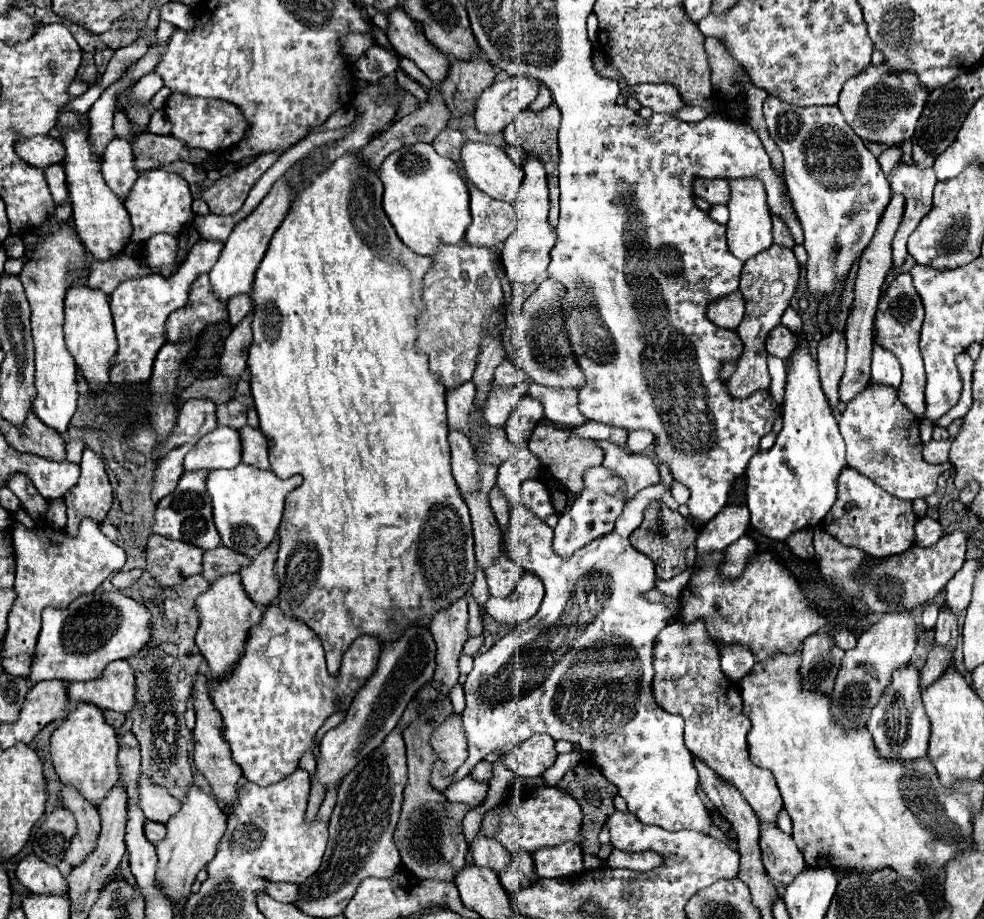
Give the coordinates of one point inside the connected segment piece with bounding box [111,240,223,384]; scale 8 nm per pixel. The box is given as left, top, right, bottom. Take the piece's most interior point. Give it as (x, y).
(140, 307)

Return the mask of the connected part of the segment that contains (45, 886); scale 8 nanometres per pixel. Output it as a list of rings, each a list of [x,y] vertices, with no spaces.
[[[35,854],[23,858],[17,866],[17,880],[33,894],[67,894],[67,882],[57,866],[49,866]]]

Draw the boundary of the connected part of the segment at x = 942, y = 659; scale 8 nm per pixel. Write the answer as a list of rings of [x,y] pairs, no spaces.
[[[935,646],[925,662],[925,666],[921,668],[919,672],[919,688],[925,690],[927,686],[931,686],[935,680],[939,680],[939,676],[943,676],[943,672],[947,670],[947,664],[949,664],[951,656],[943,650],[939,652],[939,648]]]

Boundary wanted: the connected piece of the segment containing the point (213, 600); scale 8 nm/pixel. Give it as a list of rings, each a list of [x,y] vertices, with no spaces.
[[[229,574],[215,580],[211,588],[195,600],[195,604],[201,616],[195,642],[207,660],[211,676],[215,676],[215,680],[223,680],[223,676],[227,676],[227,672],[235,668],[235,660],[243,656],[243,644],[247,642],[253,624],[259,624],[259,620],[263,618],[263,608],[253,604],[253,600],[245,594],[239,574]]]

